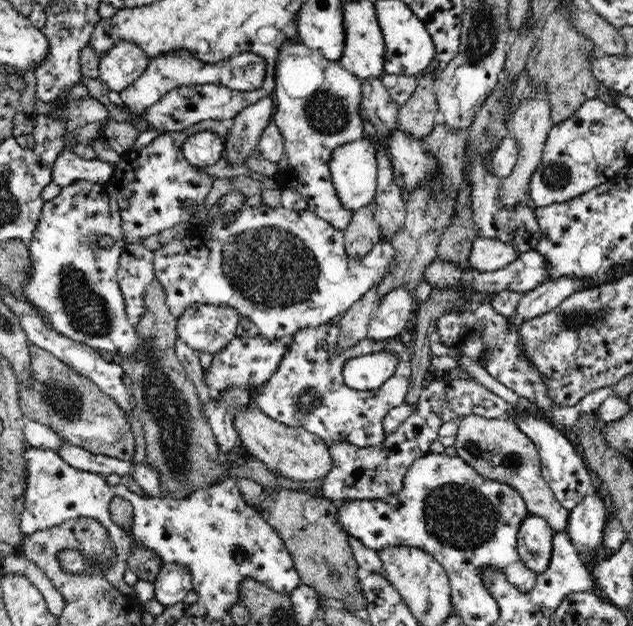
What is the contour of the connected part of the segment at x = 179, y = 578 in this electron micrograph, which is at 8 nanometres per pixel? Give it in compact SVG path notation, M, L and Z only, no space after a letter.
M176 562L164 564L153 584L156 600L165 608L183 601L185 595L193 589L190 570Z

